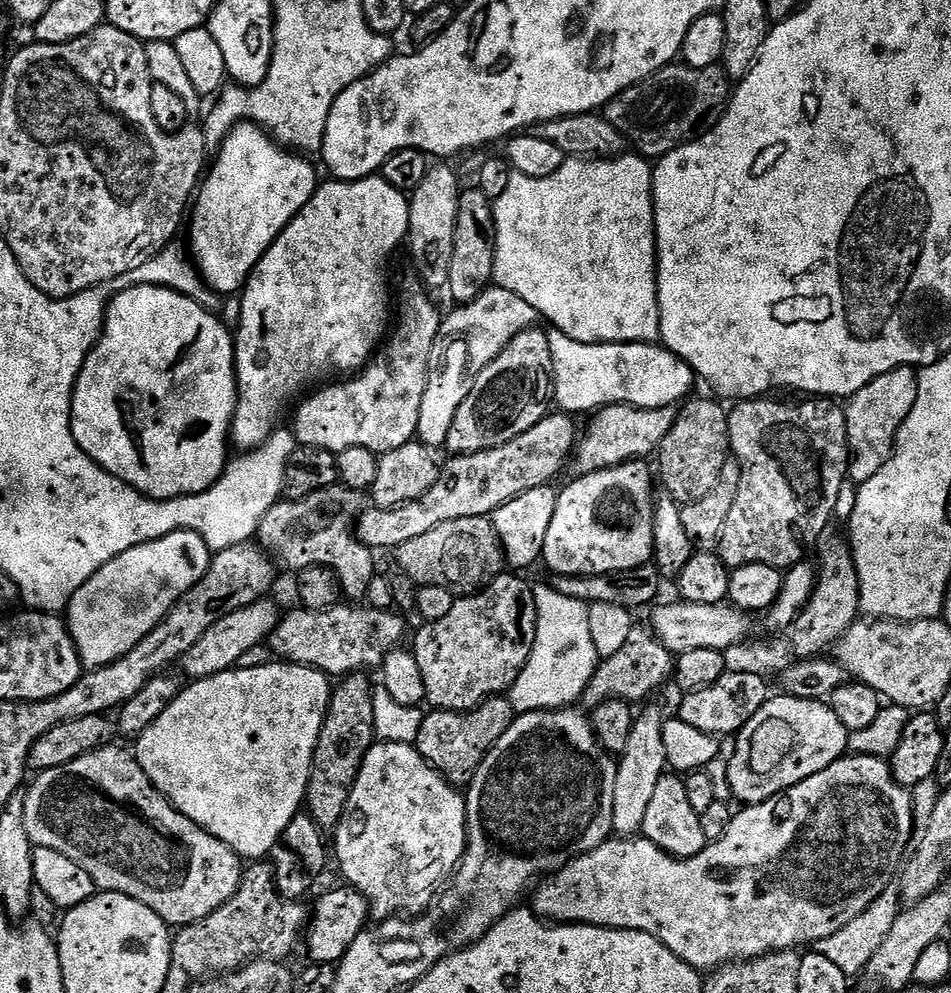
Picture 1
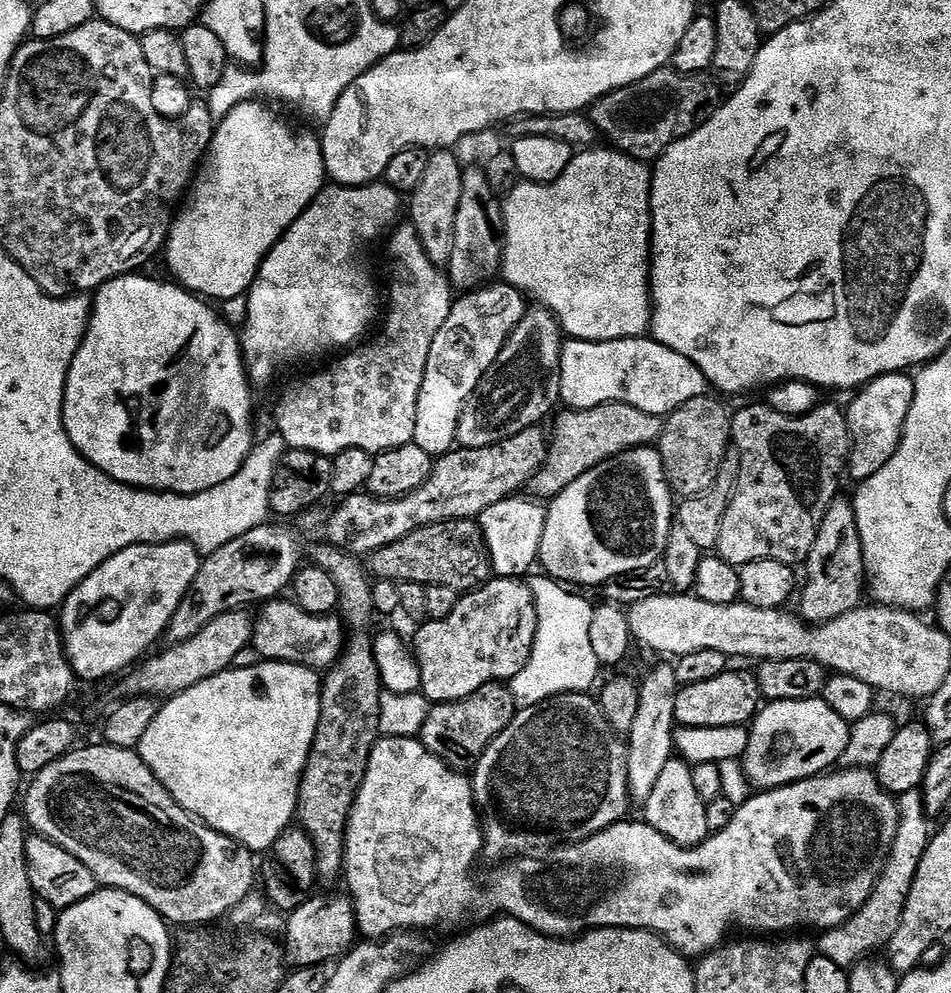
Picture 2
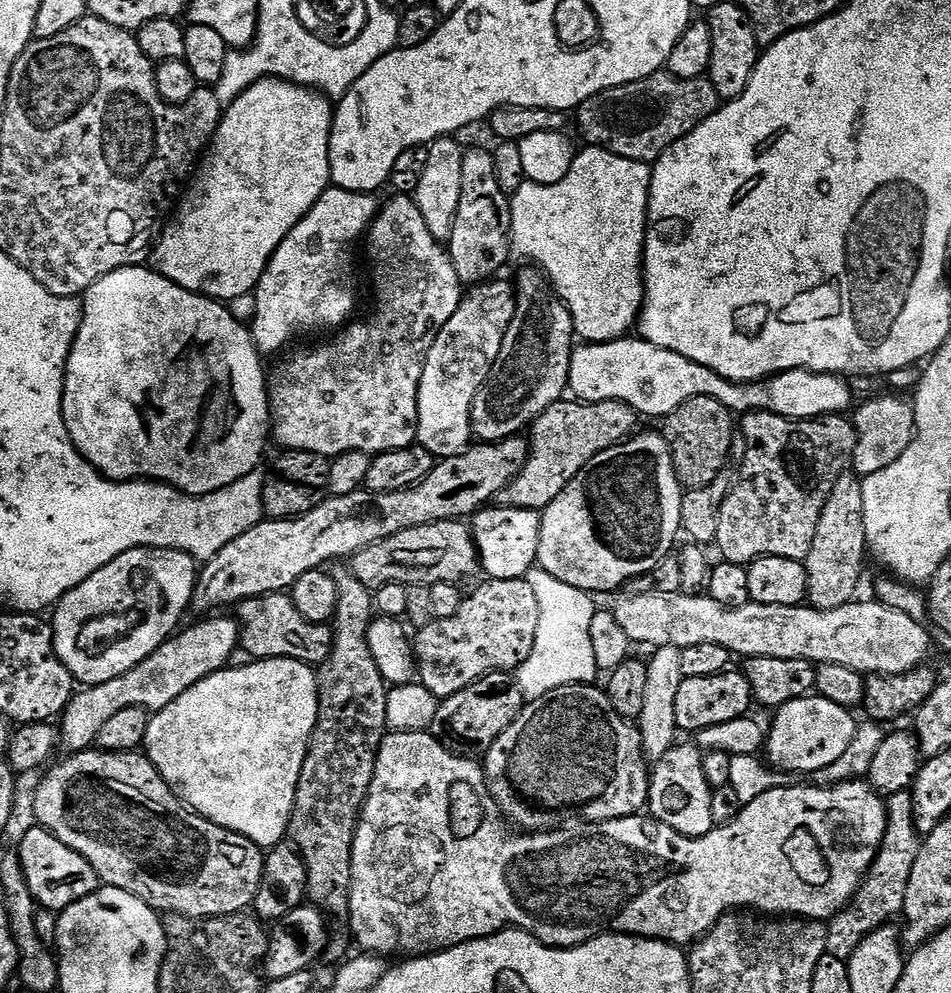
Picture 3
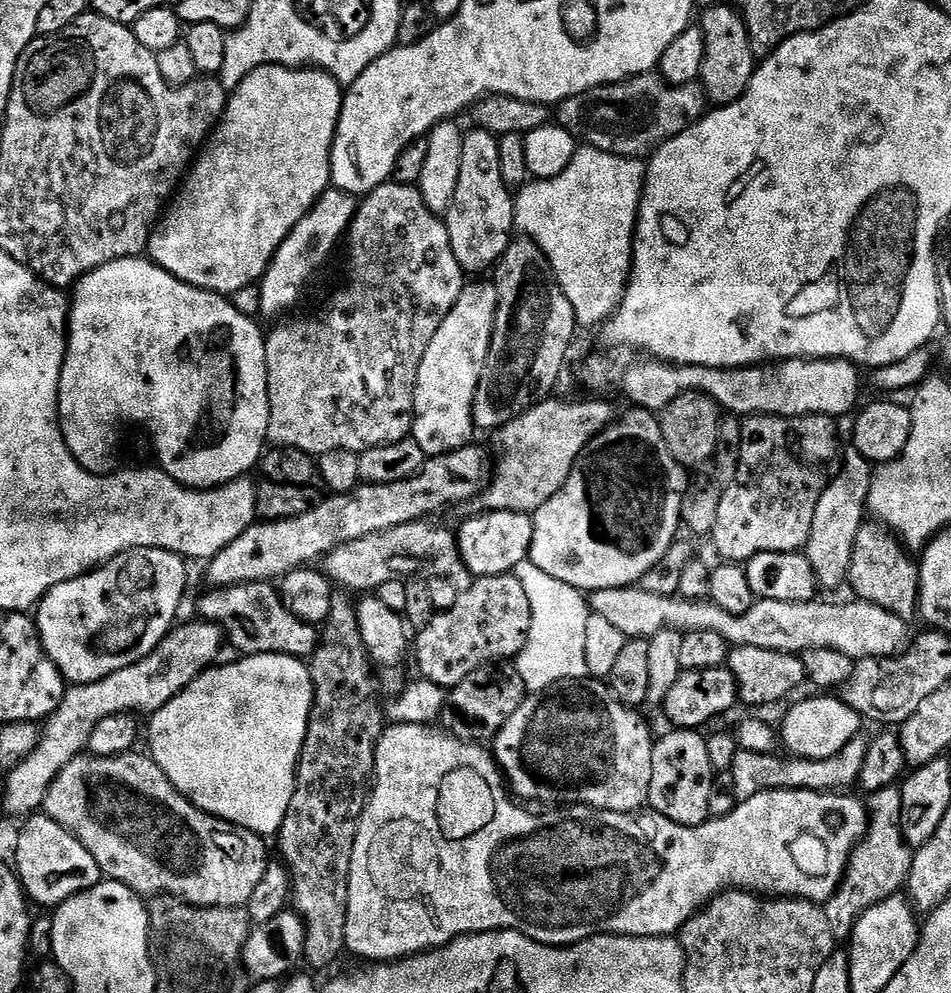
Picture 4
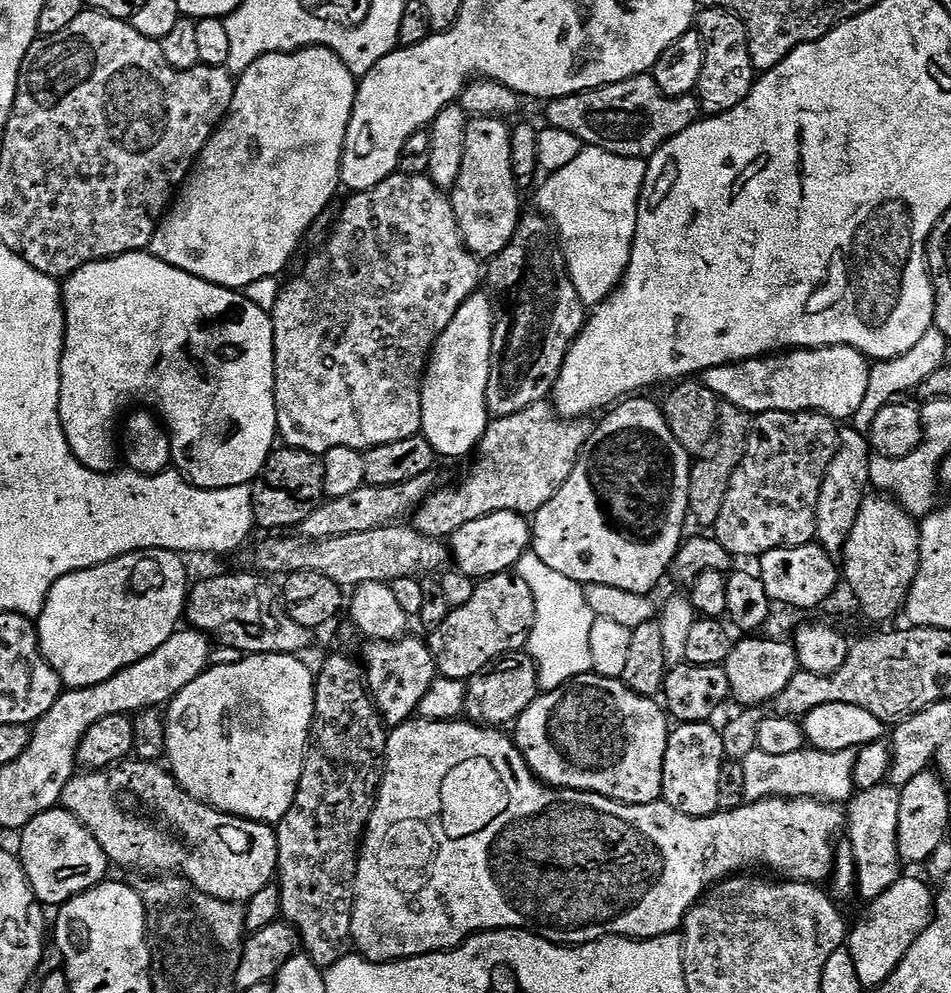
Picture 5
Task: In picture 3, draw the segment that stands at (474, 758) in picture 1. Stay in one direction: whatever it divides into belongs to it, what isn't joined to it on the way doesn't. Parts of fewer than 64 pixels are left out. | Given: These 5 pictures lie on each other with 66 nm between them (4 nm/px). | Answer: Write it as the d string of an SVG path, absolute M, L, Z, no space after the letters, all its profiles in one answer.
M511 671L491 672L466 686L466 690L458 690L458 694L443 697L437 703L430 731L457 756L480 758L504 733L506 726L510 726L510 722L518 718L525 703L522 690Z

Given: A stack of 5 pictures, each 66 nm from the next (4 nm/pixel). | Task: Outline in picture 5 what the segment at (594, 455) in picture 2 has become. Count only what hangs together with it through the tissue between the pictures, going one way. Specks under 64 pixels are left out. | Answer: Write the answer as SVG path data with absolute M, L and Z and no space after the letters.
M548 400L534 402L534 406L526 406L518 414L495 417L480 440L476 465L468 477L457 488L437 487L411 513L411 527L424 536L444 540L466 526L466 522L486 514L517 512L519 516L531 517L562 490L593 427L591 419L561 416Z

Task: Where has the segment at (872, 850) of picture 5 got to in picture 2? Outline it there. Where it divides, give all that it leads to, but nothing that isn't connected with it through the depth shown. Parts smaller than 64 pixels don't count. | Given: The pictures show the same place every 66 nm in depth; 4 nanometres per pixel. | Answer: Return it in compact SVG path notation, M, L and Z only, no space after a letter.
M915 788L899 796L898 803L900 805L900 829L894 838L892 847L888 850L888 861L870 894L870 898L866 898L864 905L849 920L839 924L837 928L829 928L819 933L819 955L830 958L830 962L834 962L846 970L851 970L860 960L871 957L878 952L876 951L878 948L883 949L887 946L890 938L894 938L894 930L898 930L898 926L902 922L902 910L906 910L906 898L910 894L910 886L914 886L914 878L918 874L922 854L926 854L928 843L931 842L934 835L933 826L928 825L930 817L924 805L924 793L920 788Z

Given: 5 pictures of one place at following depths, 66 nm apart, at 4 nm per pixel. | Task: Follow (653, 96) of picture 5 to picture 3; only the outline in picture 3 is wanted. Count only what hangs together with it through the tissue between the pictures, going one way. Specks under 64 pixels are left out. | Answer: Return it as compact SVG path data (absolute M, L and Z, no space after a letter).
M661 70L622 86L586 98L575 109L574 124L580 127L589 145L605 148L622 158L651 165L674 142L686 138L708 116L720 109L718 90L707 76L679 80L667 70Z

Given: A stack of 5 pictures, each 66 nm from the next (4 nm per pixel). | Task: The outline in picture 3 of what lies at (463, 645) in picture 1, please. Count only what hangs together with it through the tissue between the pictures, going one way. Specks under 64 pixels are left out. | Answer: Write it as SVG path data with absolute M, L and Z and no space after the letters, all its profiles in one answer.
M489 579L476 593L465 595L458 614L437 620L419 629L414 636L418 680L437 698L466 690L478 678L491 672L507 672L520 667L538 634L538 597L527 579Z

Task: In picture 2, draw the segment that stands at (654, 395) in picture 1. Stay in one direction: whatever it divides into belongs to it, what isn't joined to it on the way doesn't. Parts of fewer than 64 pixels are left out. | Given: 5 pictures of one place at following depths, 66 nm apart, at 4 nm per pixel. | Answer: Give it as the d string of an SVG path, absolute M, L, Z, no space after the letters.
M632 336L629 340L565 339L560 363L560 398L569 409L593 408L603 404L629 404L646 414L666 418L690 398L709 395L710 385L698 366L686 354L670 350L655 338Z

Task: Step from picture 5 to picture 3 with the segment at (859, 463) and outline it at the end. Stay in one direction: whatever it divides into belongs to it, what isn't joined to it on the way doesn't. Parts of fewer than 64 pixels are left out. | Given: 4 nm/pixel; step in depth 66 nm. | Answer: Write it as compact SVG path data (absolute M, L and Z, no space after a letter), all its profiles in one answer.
M849 470L834 482L834 490L830 490L830 498L826 498L826 506L822 510L822 518L818 518L818 530L814 538L814 546L806 561L808 570L807 603L813 608L834 610L838 606L846 606L857 599L856 587L860 584L860 575L864 572L864 556L868 539L864 529L864 511L862 510L862 480L855 471Z

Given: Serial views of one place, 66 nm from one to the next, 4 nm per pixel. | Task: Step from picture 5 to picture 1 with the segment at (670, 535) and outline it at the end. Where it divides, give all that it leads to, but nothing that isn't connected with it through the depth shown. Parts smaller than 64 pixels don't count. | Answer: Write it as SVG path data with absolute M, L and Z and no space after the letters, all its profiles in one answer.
M631 460L629 464L619 464L613 468L607 468L594 474L575 477L563 489L559 489L556 497L556 509L554 510L554 519L550 521L550 531L546 533L546 546L542 557L543 563L548 563L549 573L558 576L593 576L594 574L606 574L607 572L621 572L637 568L643 564L649 563L653 559L652 551L654 550L654 489L652 490L652 480L654 484L654 472L647 468L647 463L639 460Z

